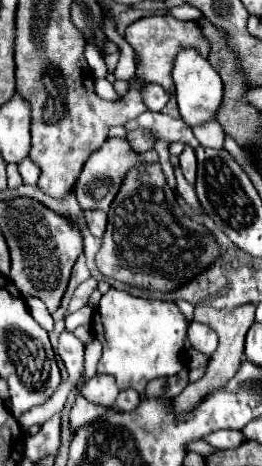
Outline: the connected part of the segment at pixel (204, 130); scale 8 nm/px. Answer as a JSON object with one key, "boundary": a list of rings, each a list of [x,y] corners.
{"boundary":[[[210,120],[210,124],[202,124],[198,128],[192,128],[196,140],[202,146],[212,146],[212,148],[222,148],[224,144],[224,130],[216,120]]]}

